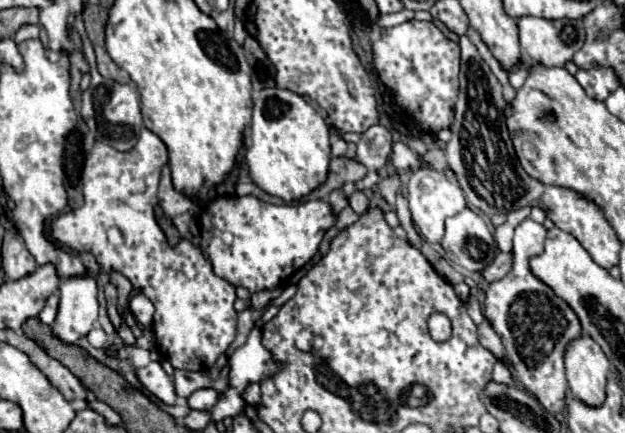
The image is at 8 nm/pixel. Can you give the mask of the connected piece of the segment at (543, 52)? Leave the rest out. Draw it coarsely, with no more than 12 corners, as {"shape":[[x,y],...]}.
{"shape":[[523,16],[521,54],[561,68],[583,46],[583,20]]}

